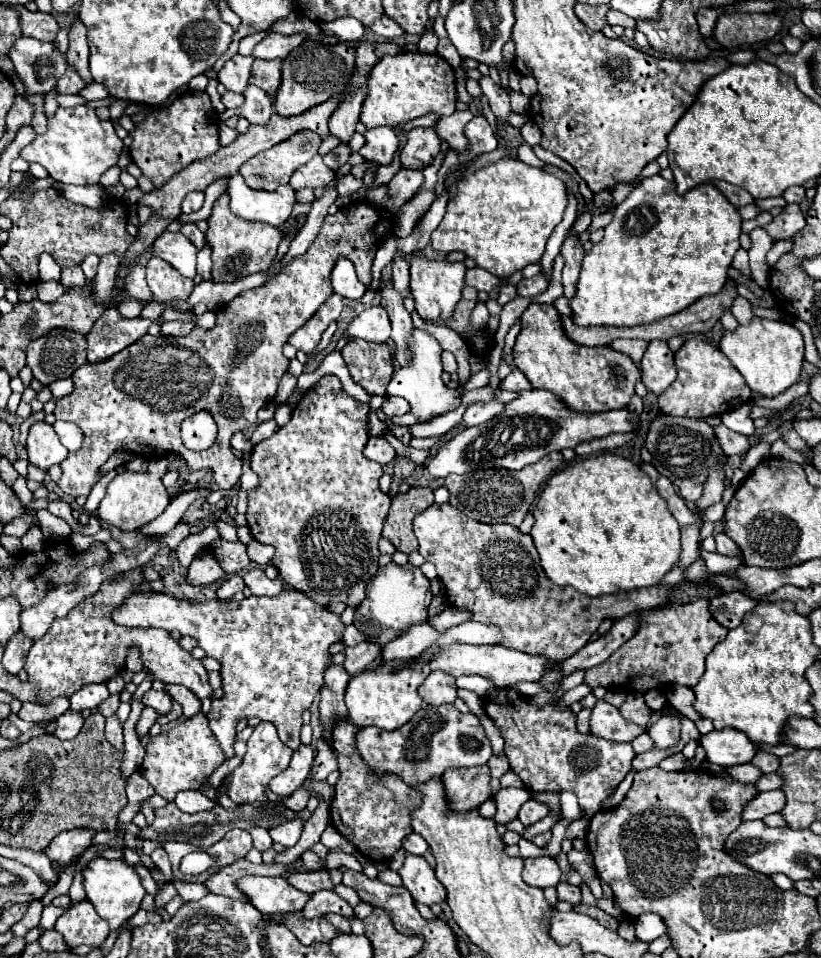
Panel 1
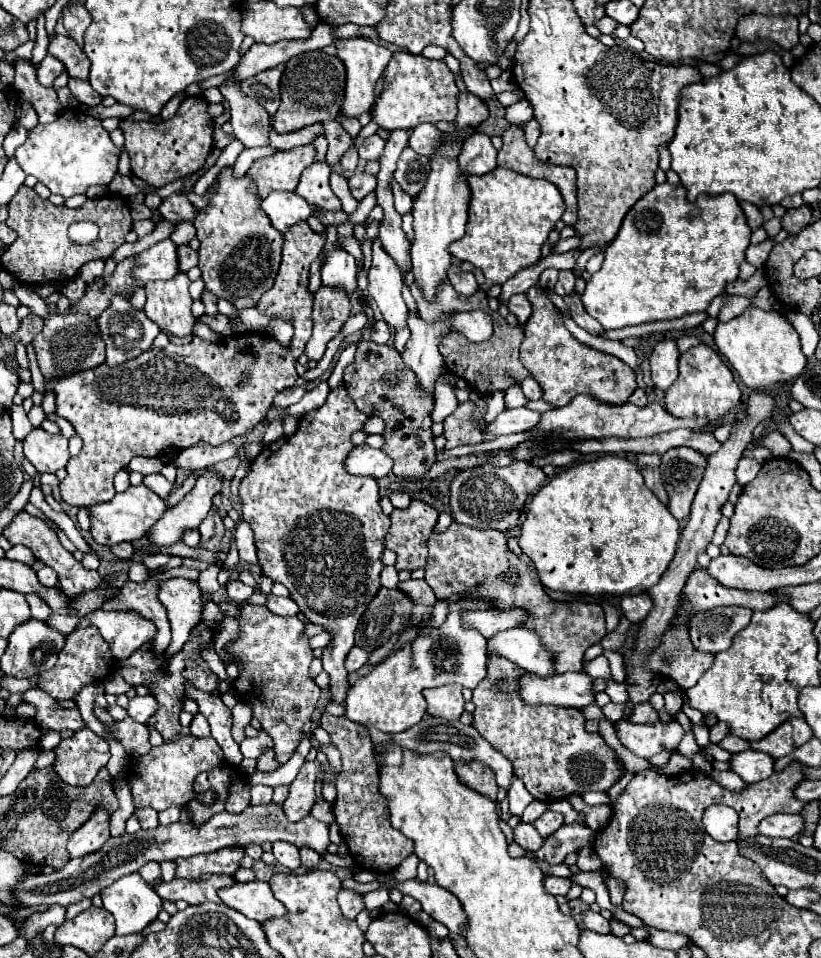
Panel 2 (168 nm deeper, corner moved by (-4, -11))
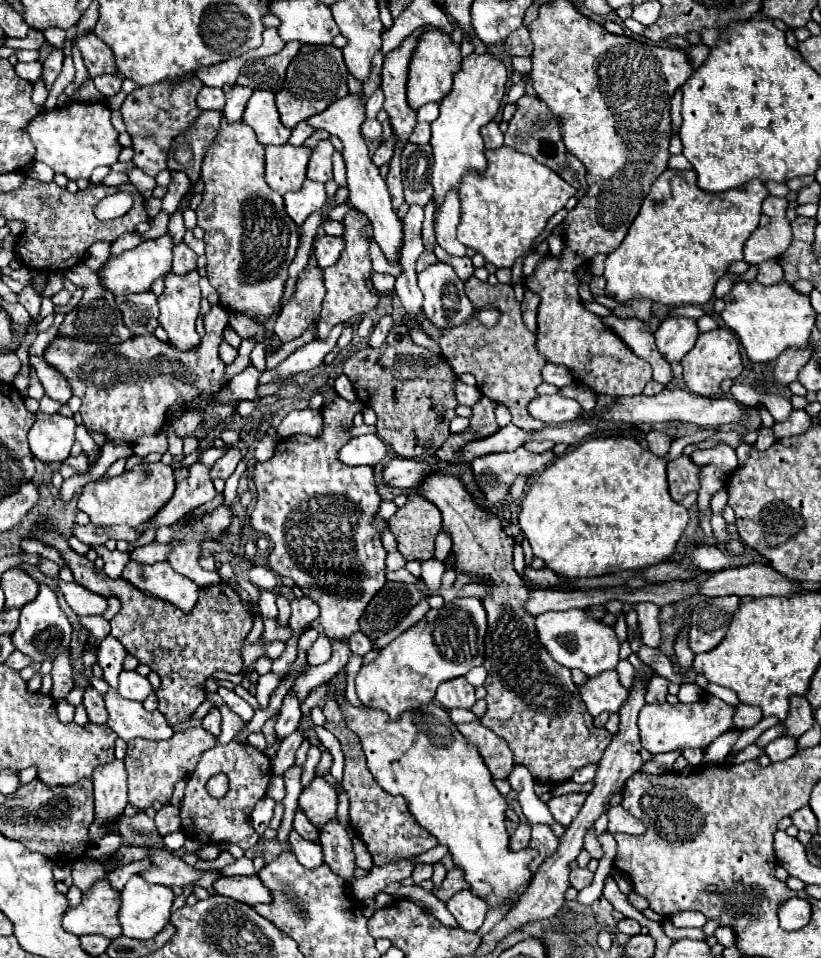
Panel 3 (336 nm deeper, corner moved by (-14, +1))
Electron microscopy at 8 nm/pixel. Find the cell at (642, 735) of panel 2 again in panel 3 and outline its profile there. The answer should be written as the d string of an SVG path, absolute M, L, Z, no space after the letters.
M702 694L694 704L646 704L638 716L642 746L652 754L664 754L684 748L706 748L720 734L732 730L732 706L712 694Z

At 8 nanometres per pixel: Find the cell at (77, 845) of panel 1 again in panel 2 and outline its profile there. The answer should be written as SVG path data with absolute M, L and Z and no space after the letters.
M98 806L94 810L94 816L90 816L90 820L70 836L68 840L70 858L82 858L88 856L90 852L98 852L98 848L102 848L102 844L110 838L108 822L110 822L108 810Z

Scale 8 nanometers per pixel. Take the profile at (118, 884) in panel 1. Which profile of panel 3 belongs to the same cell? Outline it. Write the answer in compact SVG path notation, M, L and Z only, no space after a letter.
M132 874L132 878L126 882L124 890L120 892L120 900L122 900L122 904L118 910L118 918L122 924L122 934L128 938L148 940L148 938L156 936L156 932L160 932L160 928L164 928L168 924L174 894L172 894L172 888L168 888L168 886L148 884L144 880L144 876Z

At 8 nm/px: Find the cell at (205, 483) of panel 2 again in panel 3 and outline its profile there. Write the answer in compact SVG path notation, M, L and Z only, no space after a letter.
M234 448L234 450L226 450L226 454L210 468L210 470L212 470L212 472L210 472L212 482L218 480L218 478L226 480L226 478L236 470L236 466L238 466L240 460L242 460L242 456L240 456L240 452L238 452L236 448Z

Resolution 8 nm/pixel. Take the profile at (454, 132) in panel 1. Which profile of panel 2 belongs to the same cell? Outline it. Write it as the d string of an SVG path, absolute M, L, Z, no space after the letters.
M418 124L418 128L414 128L410 134L408 146L422 156L432 156L438 146L440 134L442 132L434 124Z

